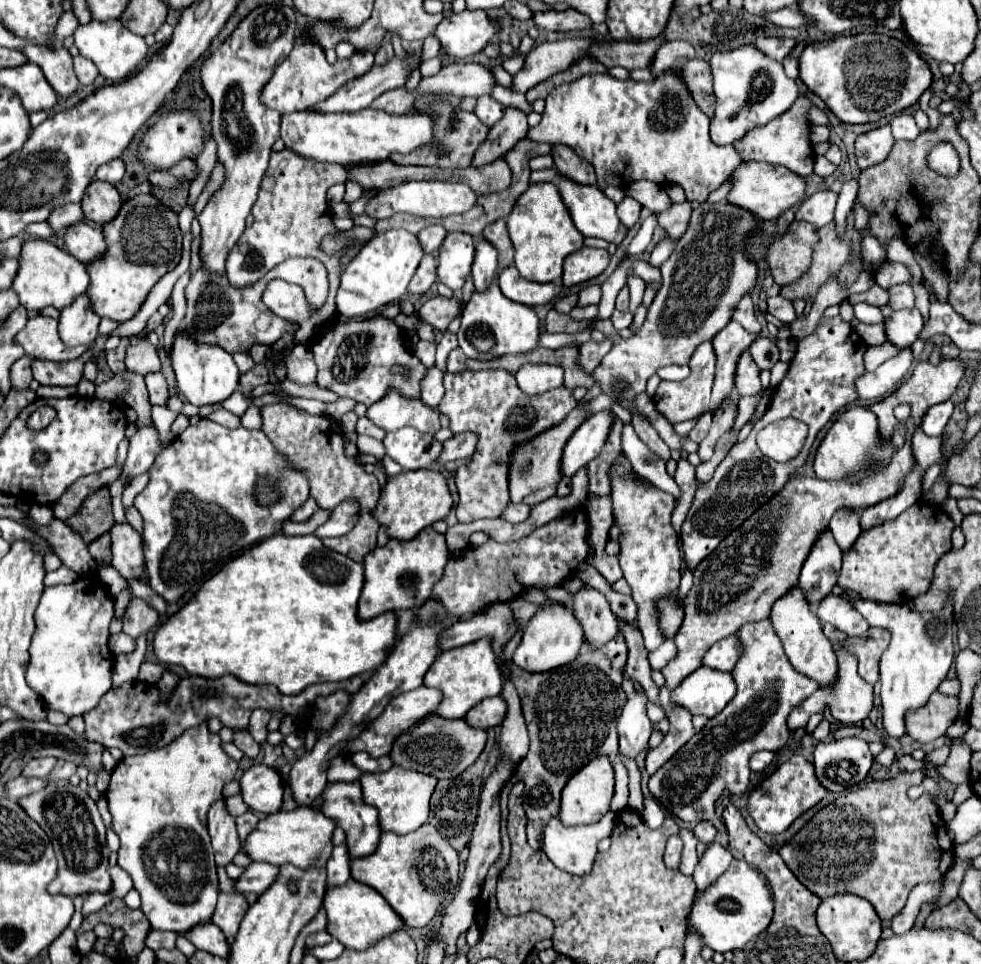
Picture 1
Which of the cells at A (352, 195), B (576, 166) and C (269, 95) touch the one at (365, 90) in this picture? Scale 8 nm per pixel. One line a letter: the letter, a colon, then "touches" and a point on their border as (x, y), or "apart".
A: apart
B: apart
C: touches (341, 86)

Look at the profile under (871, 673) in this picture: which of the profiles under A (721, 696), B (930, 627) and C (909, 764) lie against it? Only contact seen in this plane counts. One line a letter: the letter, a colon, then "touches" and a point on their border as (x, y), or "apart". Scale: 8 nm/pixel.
A: apart
B: touches (885, 649)
C: apart

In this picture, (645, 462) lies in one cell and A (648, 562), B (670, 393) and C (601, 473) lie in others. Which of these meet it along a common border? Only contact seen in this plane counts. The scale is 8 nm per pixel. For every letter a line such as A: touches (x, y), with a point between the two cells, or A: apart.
A: touches (645, 479)
B: apart
C: touches (620, 438)

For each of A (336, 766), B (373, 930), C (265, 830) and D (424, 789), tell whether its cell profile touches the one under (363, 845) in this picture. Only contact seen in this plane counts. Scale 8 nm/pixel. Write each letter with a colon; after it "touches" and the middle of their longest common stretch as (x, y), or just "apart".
A: touches (344, 781)
B: apart
C: touches (329, 818)
D: touches (371, 805)

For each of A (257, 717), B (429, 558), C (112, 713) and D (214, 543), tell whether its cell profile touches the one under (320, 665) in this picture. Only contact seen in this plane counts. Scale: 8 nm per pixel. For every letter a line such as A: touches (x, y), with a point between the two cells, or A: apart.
A: apart
B: touches (359, 597)
C: touches (272, 684)
D: touches (235, 557)

